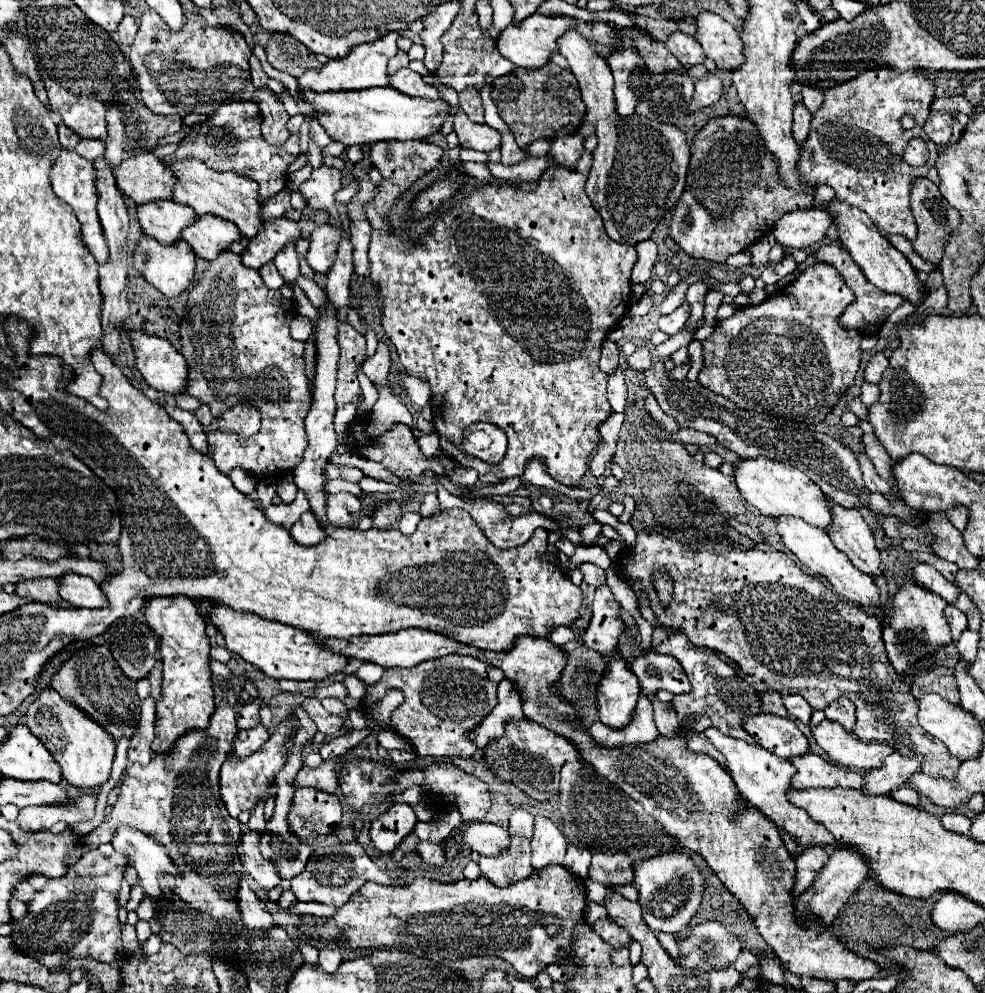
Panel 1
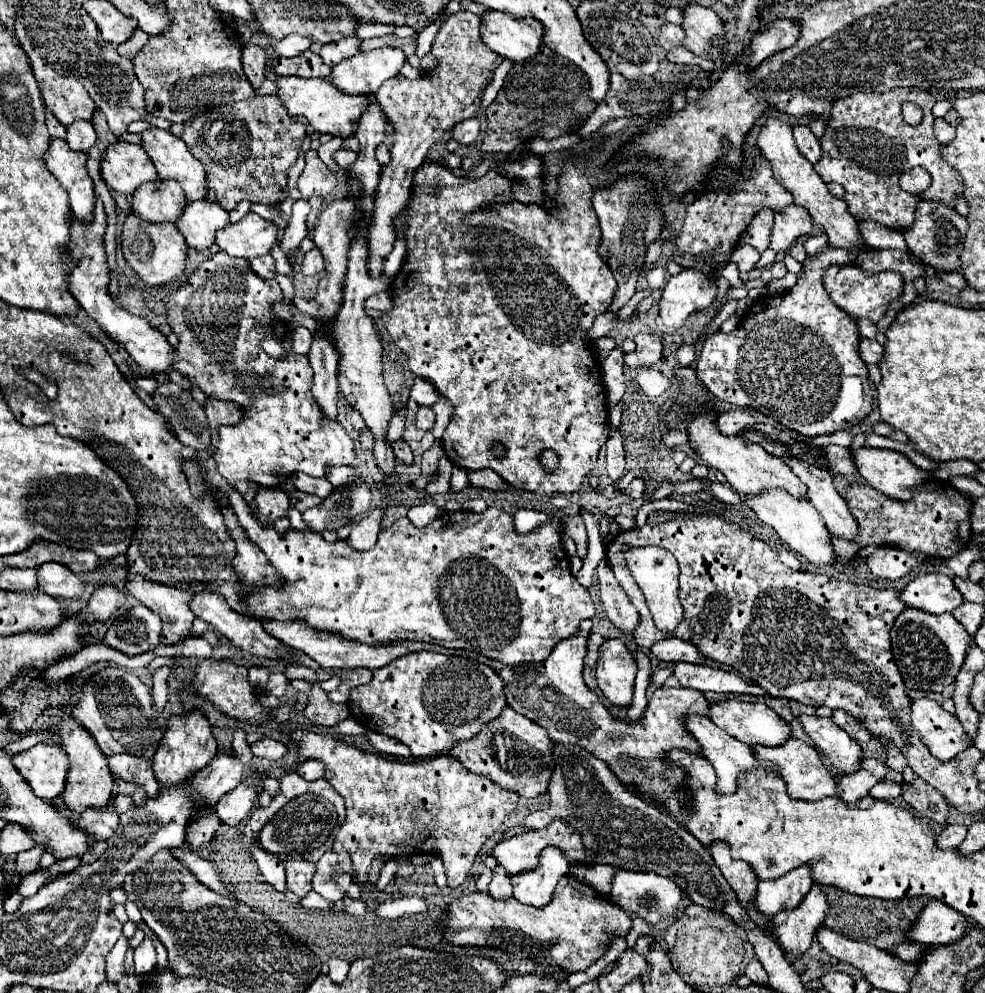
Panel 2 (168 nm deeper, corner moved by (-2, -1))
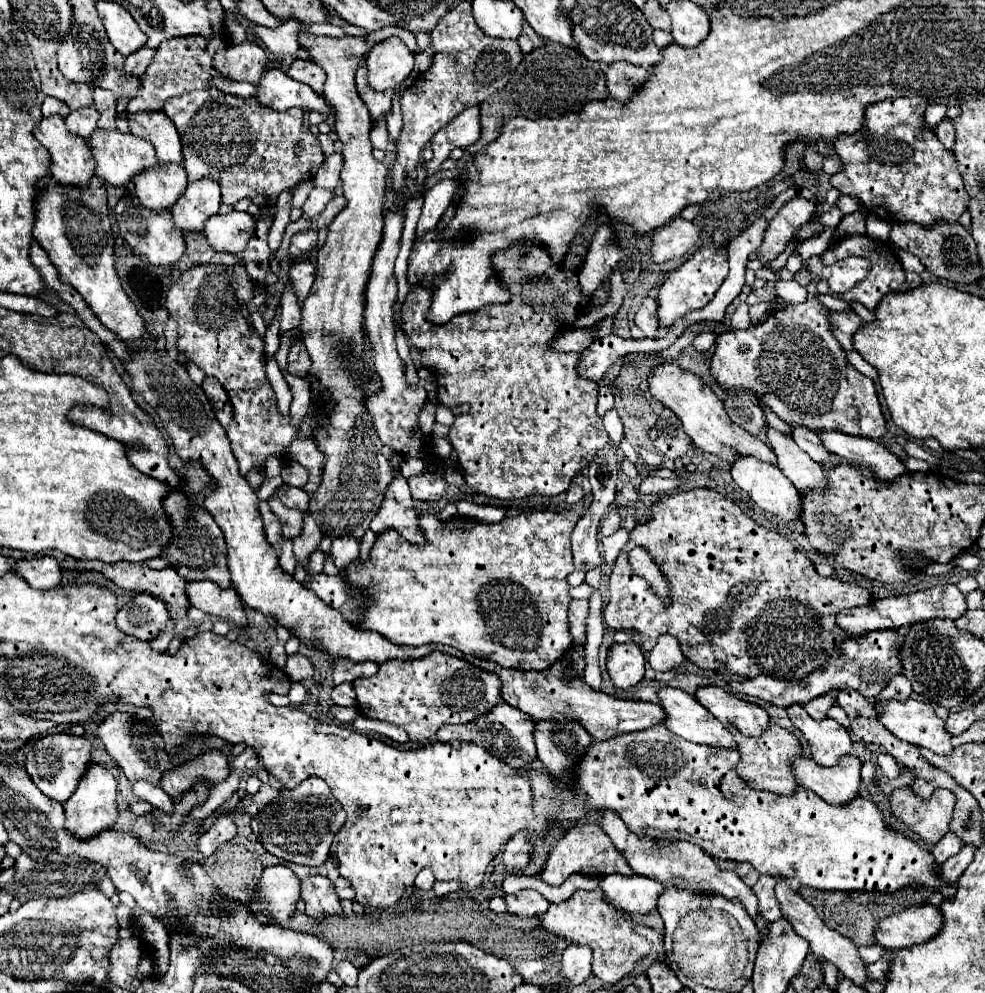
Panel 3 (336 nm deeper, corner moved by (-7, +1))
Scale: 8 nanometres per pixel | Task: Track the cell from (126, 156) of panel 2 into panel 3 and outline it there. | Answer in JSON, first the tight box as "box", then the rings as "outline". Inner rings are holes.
{"box":[88,129,158,187],"outline":[[[96,129],[90,139],[88,139],[88,145],[94,153],[94,159],[96,159],[96,169],[94,169],[94,175],[116,185],[116,187],[126,187],[136,173],[152,167],[158,163],[156,159],[156,153],[154,153],[154,147],[140,139],[140,137],[134,137],[132,133],[120,133],[118,129]]]}

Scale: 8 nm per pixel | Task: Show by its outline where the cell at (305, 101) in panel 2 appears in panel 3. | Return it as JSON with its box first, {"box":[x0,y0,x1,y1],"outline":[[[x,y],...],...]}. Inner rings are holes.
{"box":[254,69,330,115],"outline":[[[282,69],[264,71],[260,77],[260,83],[256,85],[254,97],[264,107],[270,107],[274,111],[286,111],[292,107],[320,111],[322,115],[328,115],[330,111],[330,105],[322,95],[316,95],[304,83],[294,81]]]}

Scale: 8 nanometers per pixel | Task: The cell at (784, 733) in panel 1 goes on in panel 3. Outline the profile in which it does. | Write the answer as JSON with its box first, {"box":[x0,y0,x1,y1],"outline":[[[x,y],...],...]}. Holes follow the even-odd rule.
{"box":[694,685,770,735],"outline":[[[716,685],[698,687],[694,697],[720,723],[724,723],[724,725],[732,723],[746,735],[760,735],[770,723],[770,717],[762,707],[748,703],[744,699],[738,699],[736,695],[728,693],[722,687],[716,687]]]}

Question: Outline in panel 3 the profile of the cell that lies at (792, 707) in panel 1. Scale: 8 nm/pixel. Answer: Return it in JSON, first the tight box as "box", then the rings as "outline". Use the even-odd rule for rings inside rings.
{"box":[804,693,836,719],"outline":[[[826,693],[826,695],[822,695],[822,697],[816,697],[816,699],[808,701],[808,703],[804,705],[804,709],[808,711],[808,715],[810,715],[812,719],[824,719],[826,713],[828,713],[828,709],[830,709],[834,703],[836,703],[834,695],[832,695],[832,693]]]}

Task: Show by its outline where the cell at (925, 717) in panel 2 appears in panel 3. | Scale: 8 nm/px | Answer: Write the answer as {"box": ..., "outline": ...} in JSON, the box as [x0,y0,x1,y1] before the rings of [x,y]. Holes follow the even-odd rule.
{"box":[876,699,952,755],"outline":[[[888,699],[888,701],[882,701],[882,711],[876,717],[894,737],[898,737],[902,741],[908,741],[916,747],[932,749],[934,753],[940,753],[940,755],[950,755],[952,753],[952,743],[950,743],[952,737],[946,733],[944,721],[936,717],[934,707],[930,703],[916,701],[916,699],[906,699],[906,701]]]}

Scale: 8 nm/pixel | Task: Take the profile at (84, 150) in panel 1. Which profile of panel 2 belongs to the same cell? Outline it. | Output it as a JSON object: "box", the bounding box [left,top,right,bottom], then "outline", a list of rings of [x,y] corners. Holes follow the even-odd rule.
{"box":[67,121,95,153],"outline":[[[75,121],[67,129],[67,145],[73,151],[87,153],[95,145],[95,129],[93,129],[93,125],[87,123],[87,121]]]}

